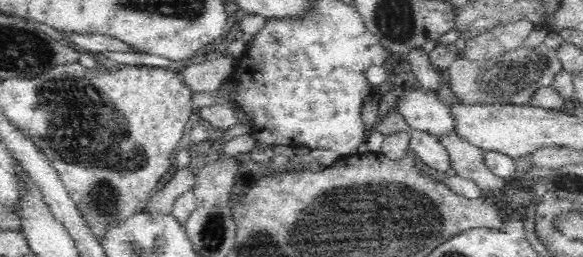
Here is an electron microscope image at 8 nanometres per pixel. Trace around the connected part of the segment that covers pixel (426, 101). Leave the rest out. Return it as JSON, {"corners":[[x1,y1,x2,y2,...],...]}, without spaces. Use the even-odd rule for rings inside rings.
{"corners":[[409,90,399,97,397,112,404,118,411,131,421,131,433,136,454,131,448,107,439,101,434,92]]}

